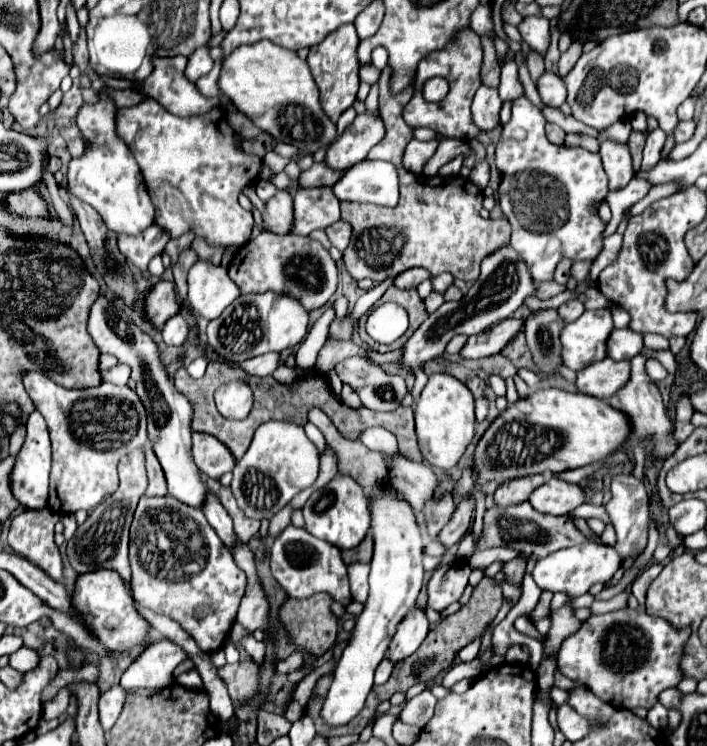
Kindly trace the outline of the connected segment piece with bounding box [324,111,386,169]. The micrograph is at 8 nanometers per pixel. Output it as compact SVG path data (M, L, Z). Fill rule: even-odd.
M370 111L360 113L360 115L356 115L354 123L348 125L348 127L344 129L344 133L336 139L336 143L332 143L332 145L328 147L324 163L330 165L330 167L334 167L334 169L350 169L350 167L356 165L358 161L364 161L366 155L370 153L370 149L372 149L374 145L378 145L378 143L384 139L384 135L386 135L386 125L384 125L384 119L380 119L380 115L372 115Z

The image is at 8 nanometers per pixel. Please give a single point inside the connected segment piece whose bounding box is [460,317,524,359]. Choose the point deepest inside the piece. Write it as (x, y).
(490, 342)

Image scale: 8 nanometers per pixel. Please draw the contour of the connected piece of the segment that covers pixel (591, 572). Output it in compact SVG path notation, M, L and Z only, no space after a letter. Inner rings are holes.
M606 545L570 547L540 559L532 571L532 577L540 589L546 589L552 593L562 591L562 593L568 593L570 597L578 597L578 595L584 595L594 583L606 583L620 565L622 565L620 557L612 547Z

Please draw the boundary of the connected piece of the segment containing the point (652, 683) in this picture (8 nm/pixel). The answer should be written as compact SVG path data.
M616 609L594 615L582 623L578 633L568 635L558 649L558 669L572 681L586 685L594 695L612 707L650 709L658 693L682 681L678 667L682 645L690 627L674 629L670 623L636 609Z

